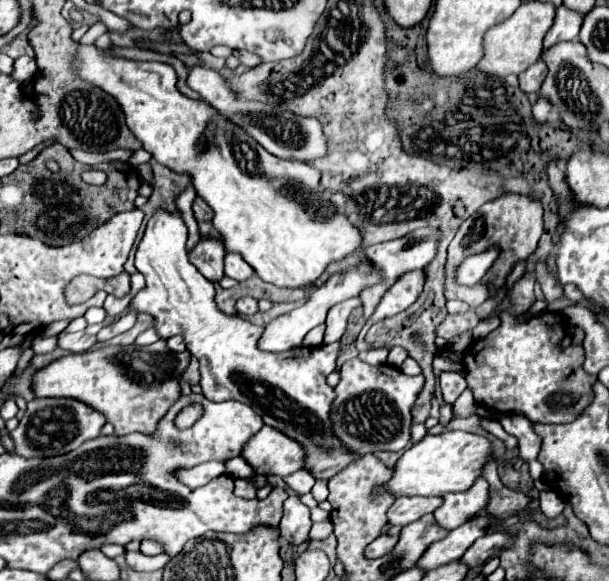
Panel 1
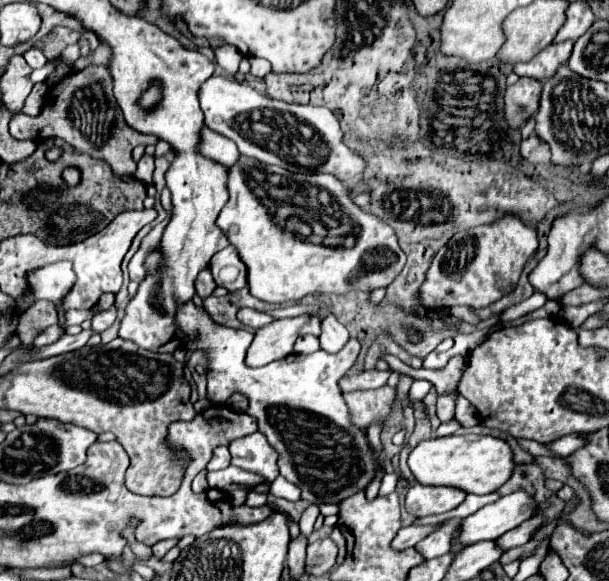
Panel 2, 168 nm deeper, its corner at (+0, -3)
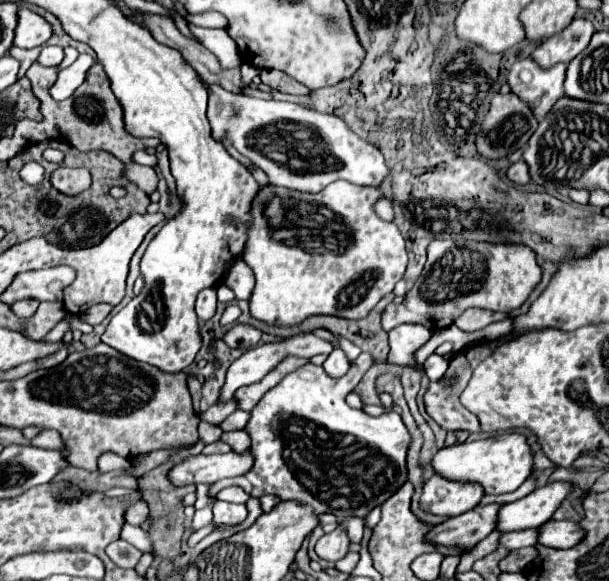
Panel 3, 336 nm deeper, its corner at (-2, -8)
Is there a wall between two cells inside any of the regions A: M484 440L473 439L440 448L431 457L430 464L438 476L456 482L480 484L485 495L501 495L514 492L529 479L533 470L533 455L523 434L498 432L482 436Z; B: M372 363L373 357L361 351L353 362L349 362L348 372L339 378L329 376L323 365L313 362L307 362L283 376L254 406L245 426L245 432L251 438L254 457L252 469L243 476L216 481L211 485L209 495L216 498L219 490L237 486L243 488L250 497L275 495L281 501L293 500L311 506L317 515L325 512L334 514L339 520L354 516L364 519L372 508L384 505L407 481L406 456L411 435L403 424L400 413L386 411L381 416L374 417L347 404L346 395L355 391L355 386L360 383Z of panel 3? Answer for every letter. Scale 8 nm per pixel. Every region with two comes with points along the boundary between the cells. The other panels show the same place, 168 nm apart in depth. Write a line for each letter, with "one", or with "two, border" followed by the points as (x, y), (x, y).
A: one
B: one

